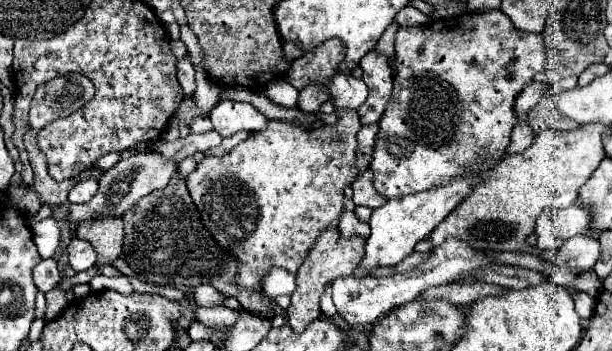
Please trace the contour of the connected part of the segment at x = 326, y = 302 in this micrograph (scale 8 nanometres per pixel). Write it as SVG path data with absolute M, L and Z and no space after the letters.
M331 285L325 290L325 293L322 295L320 300L320 307L322 312L328 318L332 318L337 312L332 301L332 287Z

